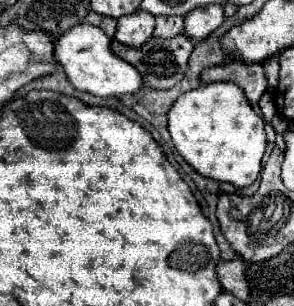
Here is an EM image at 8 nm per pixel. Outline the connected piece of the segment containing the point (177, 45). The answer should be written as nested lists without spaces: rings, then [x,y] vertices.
[[[184,35],[180,37],[172,37],[172,39],[162,39],[162,37],[150,37],[144,47],[140,49],[134,49],[134,47],[128,47],[128,45],[122,45],[118,41],[112,41],[112,51],[128,61],[130,65],[134,65],[138,69],[138,73],[142,75],[144,83],[152,89],[170,89],[174,87],[182,77],[184,77],[184,71],[188,67],[188,57],[192,53],[192,41]]]

